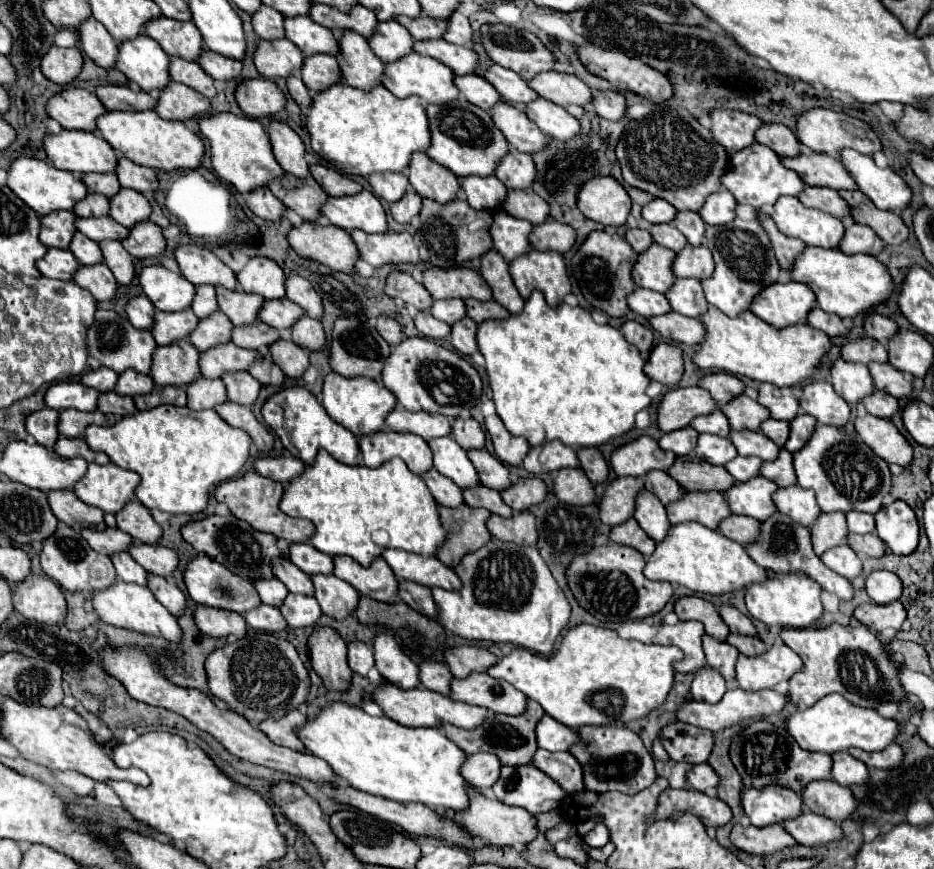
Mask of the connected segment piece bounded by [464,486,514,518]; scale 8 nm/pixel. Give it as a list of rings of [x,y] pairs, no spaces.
[[[486,486],[464,490],[464,502],[468,506],[474,506],[474,508],[486,508],[492,514],[498,514],[502,518],[510,518],[514,514],[510,510],[510,506],[506,506],[506,502],[502,502],[500,492],[494,492],[490,488],[486,488]]]

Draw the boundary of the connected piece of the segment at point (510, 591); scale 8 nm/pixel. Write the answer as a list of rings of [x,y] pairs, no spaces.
[[[492,538],[492,542],[488,542],[474,554],[466,554],[454,570],[462,580],[462,590],[448,592],[444,588],[432,588],[434,600],[440,610],[438,622],[442,622],[444,628],[452,630],[456,636],[466,638],[466,640],[514,644],[514,646],[532,650],[542,656],[550,656],[554,652],[558,636],[568,626],[572,608],[570,608],[562,588],[556,584],[554,576],[550,574],[546,562],[538,554],[538,548],[532,548],[532,546],[522,548],[522,546],[500,542],[500,540]]]

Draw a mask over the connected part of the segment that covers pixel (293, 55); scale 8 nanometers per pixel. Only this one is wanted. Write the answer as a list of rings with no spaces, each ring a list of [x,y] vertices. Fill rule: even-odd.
[[[260,40],[254,54],[254,64],[264,78],[290,78],[302,62],[302,52],[290,40]]]

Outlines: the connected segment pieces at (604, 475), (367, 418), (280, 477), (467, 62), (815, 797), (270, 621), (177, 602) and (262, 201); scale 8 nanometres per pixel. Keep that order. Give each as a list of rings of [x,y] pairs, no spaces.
[[[582,448],[582,450],[578,450],[578,458],[580,458],[582,470],[590,478],[590,482],[600,484],[600,482],[608,480],[610,468],[608,468],[608,464],[606,464],[606,460],[598,448],[586,448],[586,450]]]
[[[330,372],[324,378],[324,388],[322,388],[322,406],[326,408],[328,416],[348,428],[356,438],[376,434],[384,428],[386,416],[396,408],[396,398],[390,394],[390,390],[380,388],[374,380],[370,378],[344,378],[340,374]]]
[[[280,456],[280,458],[258,458],[256,460],[256,472],[278,480],[280,484],[288,486],[290,480],[294,480],[298,474],[304,472],[304,462],[300,462],[298,458],[290,458],[290,456]]]
[[[428,40],[428,42],[414,42],[414,52],[432,56],[454,70],[454,74],[474,74],[478,70],[480,58],[472,48],[462,48],[448,44],[446,40]]]
[[[834,780],[810,782],[800,796],[810,812],[826,816],[838,824],[850,818],[858,808],[858,802],[854,802],[854,794],[850,794],[850,788],[838,786],[838,782]]]
[[[260,604],[258,608],[246,612],[244,620],[248,622],[250,628],[256,628],[256,630],[266,630],[266,632],[286,630],[286,620],[282,618],[282,612],[274,606],[266,606],[266,604]]]
[[[150,574],[148,576],[148,588],[154,592],[156,600],[166,606],[166,610],[170,614],[178,616],[178,614],[182,614],[182,610],[186,610],[186,594],[178,586],[170,584],[168,580]]]
[[[258,188],[258,190],[250,192],[246,202],[256,216],[260,216],[264,220],[272,220],[272,222],[280,222],[282,214],[286,210],[286,206],[268,188]]]

